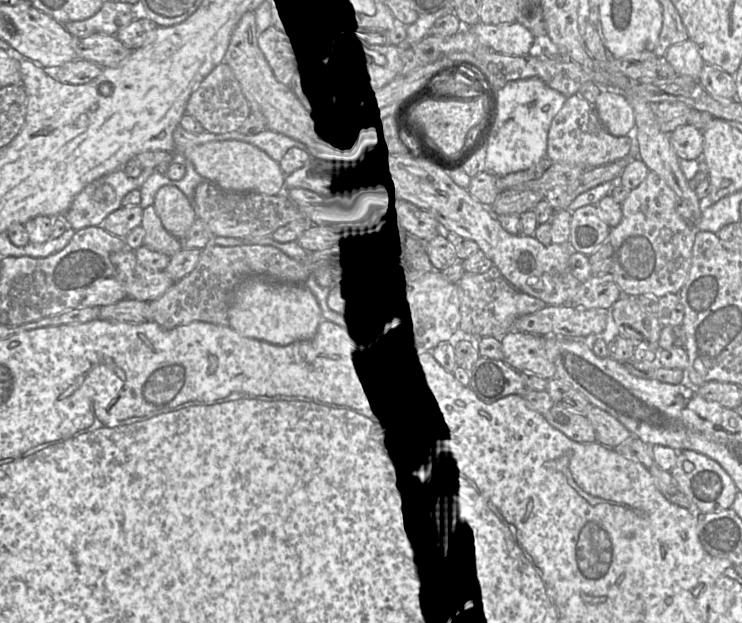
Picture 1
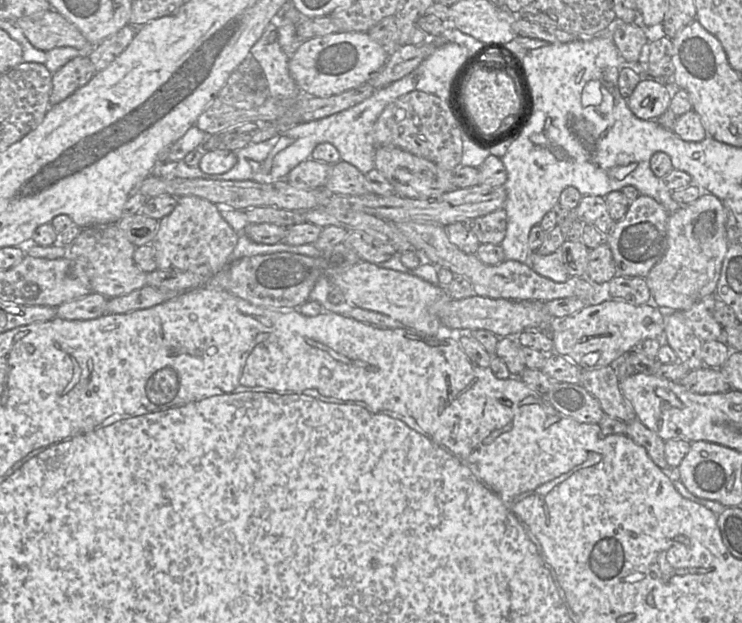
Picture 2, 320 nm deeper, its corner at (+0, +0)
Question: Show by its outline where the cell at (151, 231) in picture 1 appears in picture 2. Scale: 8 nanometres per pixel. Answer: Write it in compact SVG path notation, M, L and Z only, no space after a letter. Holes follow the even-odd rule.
M183 196L177 199L174 210L159 220L158 233L151 243L155 250L157 269L186 271L205 265L209 267L213 275L218 273L230 263L230 257L241 233L232 229L214 203L196 196Z

